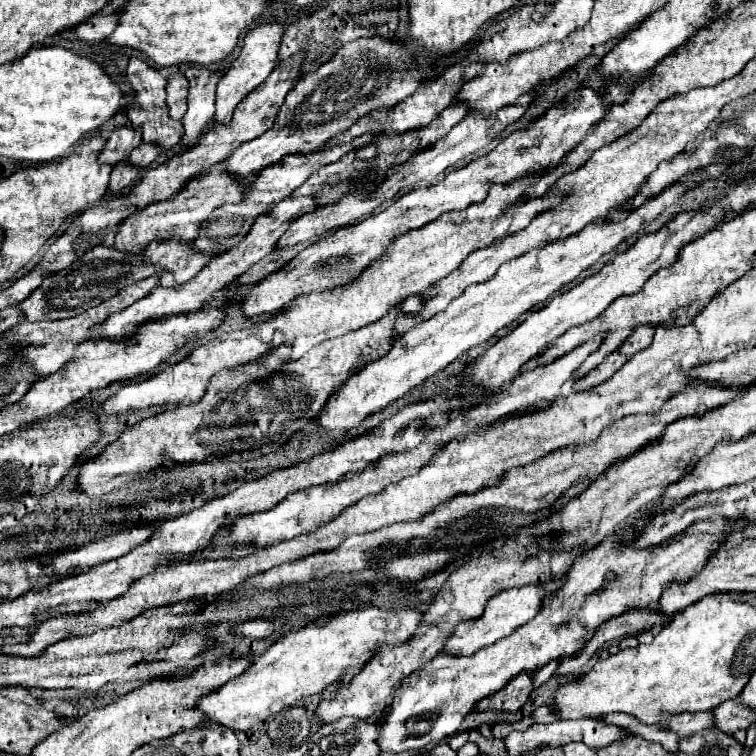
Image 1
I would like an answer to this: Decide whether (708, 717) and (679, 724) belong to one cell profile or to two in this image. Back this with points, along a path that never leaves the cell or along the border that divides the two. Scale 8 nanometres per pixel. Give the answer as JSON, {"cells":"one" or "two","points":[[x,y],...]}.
{"cells":"one","points":[[686,726]]}

